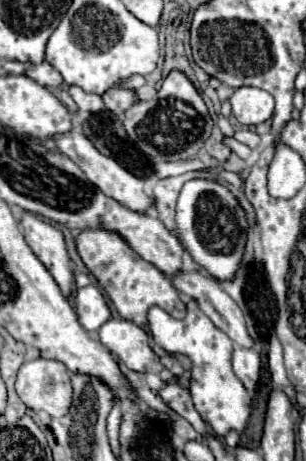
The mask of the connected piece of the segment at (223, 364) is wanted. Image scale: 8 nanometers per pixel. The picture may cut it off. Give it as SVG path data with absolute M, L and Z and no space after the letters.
M193 299L187 303L187 313L181 321L175 321L169 313L159 307L151 307L147 319L157 345L161 345L165 351L183 353L193 361L189 393L195 409L211 427L215 437L225 437L229 431L241 433L247 427L251 415L251 397L231 369L231 339L213 325L213 321L201 311L201 307L197 307L197 303L193 303Z

